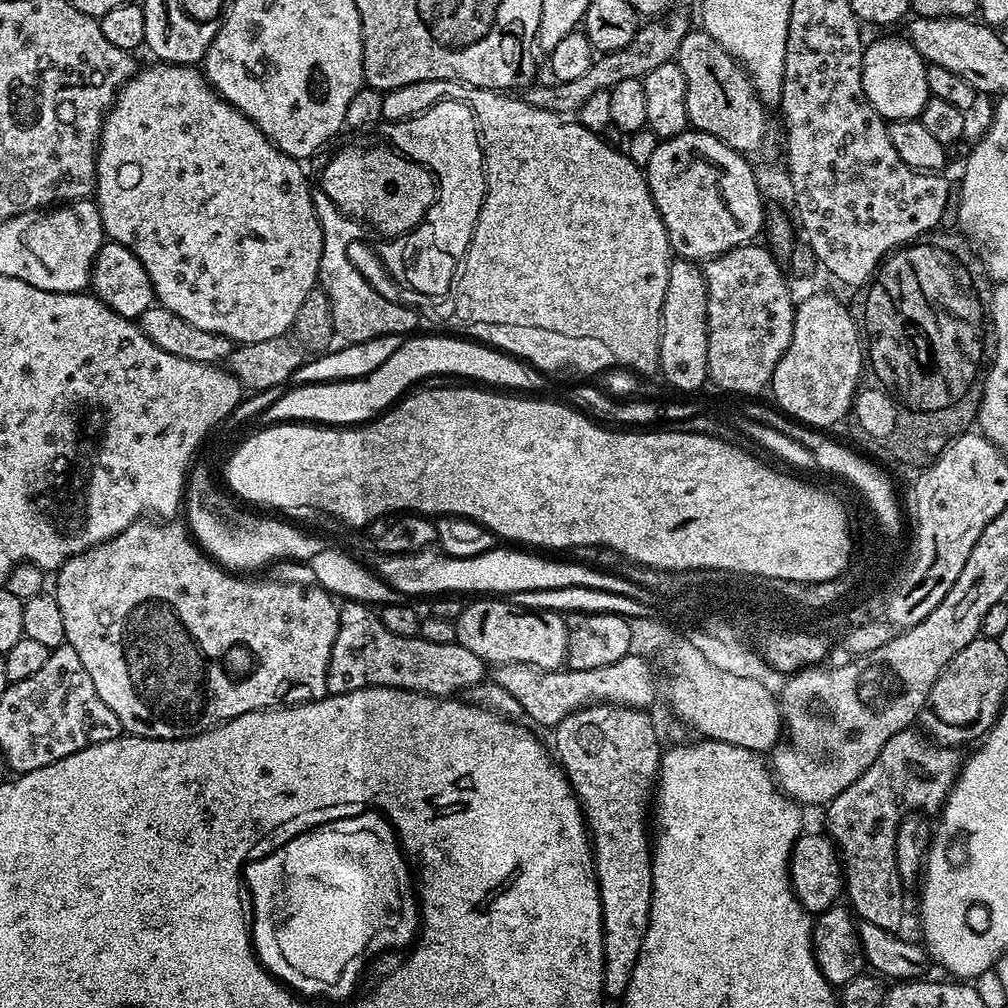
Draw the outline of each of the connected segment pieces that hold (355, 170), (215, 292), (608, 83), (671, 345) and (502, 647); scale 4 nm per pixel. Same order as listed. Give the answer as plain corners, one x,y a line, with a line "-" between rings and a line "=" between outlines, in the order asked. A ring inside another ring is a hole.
377,146
338,151
325,166
318,184
340,211
370,222
381,237
395,236
416,223
432,199
431,181
420,168
401,157
381,152
=
152,62
149,68
141,67
132,77
130,77
116,94
116,102
108,109
108,115
104,117
104,129
100,131
100,143
96,150
96,187
94,189
94,203
100,217
102,218
102,226
104,227
105,237
111,243
126,246
126,250
130,250
142,262
142,266
146,270
146,274
152,283
152,289
156,295
159,307
170,310
174,314
178,314
178,318
186,318
186,322
190,322
190,326
198,326
198,330
210,330
210,334
222,334
226,338
230,338
237,345
253,344
254,342
266,342
266,338
278,338
279,336
288,336
293,331
296,319
298,318
298,309
302,307
302,302
306,302
306,298
317,287
320,279
320,263
322,262
322,226
315,214
315,206
312,201
313,189
308,188
308,180
304,177
305,165
293,158
287,156
274,142
270,142
270,138
266,138
266,134
262,134
262,130
258,130
258,126
250,118
246,118
246,114
242,114
233,104
227,104
216,89
208,83
208,77
204,75
199,67
189,66
186,64
165,64
163,62
=
669,11
663,18
652,18
641,23
629,44
622,46
616,52
597,55
592,61
590,70
586,70
582,78
574,78
574,82
565,84
552,82
549,83
549,88
533,87
530,102
535,108
545,108
561,114
576,114
586,102
586,98
590,98
590,94
611,90
618,82
626,82
626,78
643,80
646,74
650,74
650,70
663,64
673,63
678,54
678,46
682,46
682,38
686,38
690,30
687,14
676,11
=
676,258
668,265
666,298
660,311
659,371
680,392
696,392
708,379
708,291
699,263
=
476,598
471,602
465,603
464,609
460,617
456,619
456,643
460,644
466,650
470,650
470,654
478,654
478,658
484,661
485,665
497,666
504,663
528,663
532,667
545,669
559,669
561,665
568,659
568,626
565,617
559,611
541,611
530,608
520,608
518,605
509,604
504,598

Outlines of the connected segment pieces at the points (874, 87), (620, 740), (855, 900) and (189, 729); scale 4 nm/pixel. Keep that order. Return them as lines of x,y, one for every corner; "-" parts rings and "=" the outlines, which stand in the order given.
884,36
869,43
862,58
862,86
874,110
885,121
915,120
929,98
926,62
907,40
896,36
=
616,703
590,704
572,712
568,717
562,718
554,727
556,733
556,748
554,756
561,768
568,774
568,780
572,784
572,790
580,799
580,807
584,809
584,819
588,826
588,835
592,841
592,861
596,867
596,881
600,887
600,901
602,902
602,922
604,923
604,995
609,1001
619,1001
625,990
630,986
630,978
634,974
634,966
638,962
638,954
642,950
644,935
648,929
648,919
650,918
650,906
652,905
652,850
650,843
650,804
648,808
648,791
653,791
657,783
657,773
660,771
660,758
662,747
660,748
660,736
656,733
656,728
652,725
652,720
648,717
647,711
638,708
625,708
=
915,727
904,728
878,750
871,766
827,805
826,832
842,857
847,903
860,920
874,922
887,932
901,931
906,887
896,875
896,828
909,813
931,814
943,809
962,767
962,756
956,752
955,747
941,746
=
148,518
136,520
114,538
95,544
82,554
70,558
55,573
54,595
58,610
62,610
62,623
66,625
64,639
67,644
74,646
78,658
82,658
82,666
86,666
86,674
90,674
90,679
94,681
98,698
102,698
102,702
114,710
121,729
127,735
151,740
181,740
209,732
225,720
233,720
247,712
280,705
305,704
307,700
320,700
329,695
326,674
330,666
330,650
334,650
334,638
338,634
340,610
332,593
316,581
311,567
304,562
277,562
259,574
233,574
217,564
196,543
183,523
172,523
176,522
153,522

